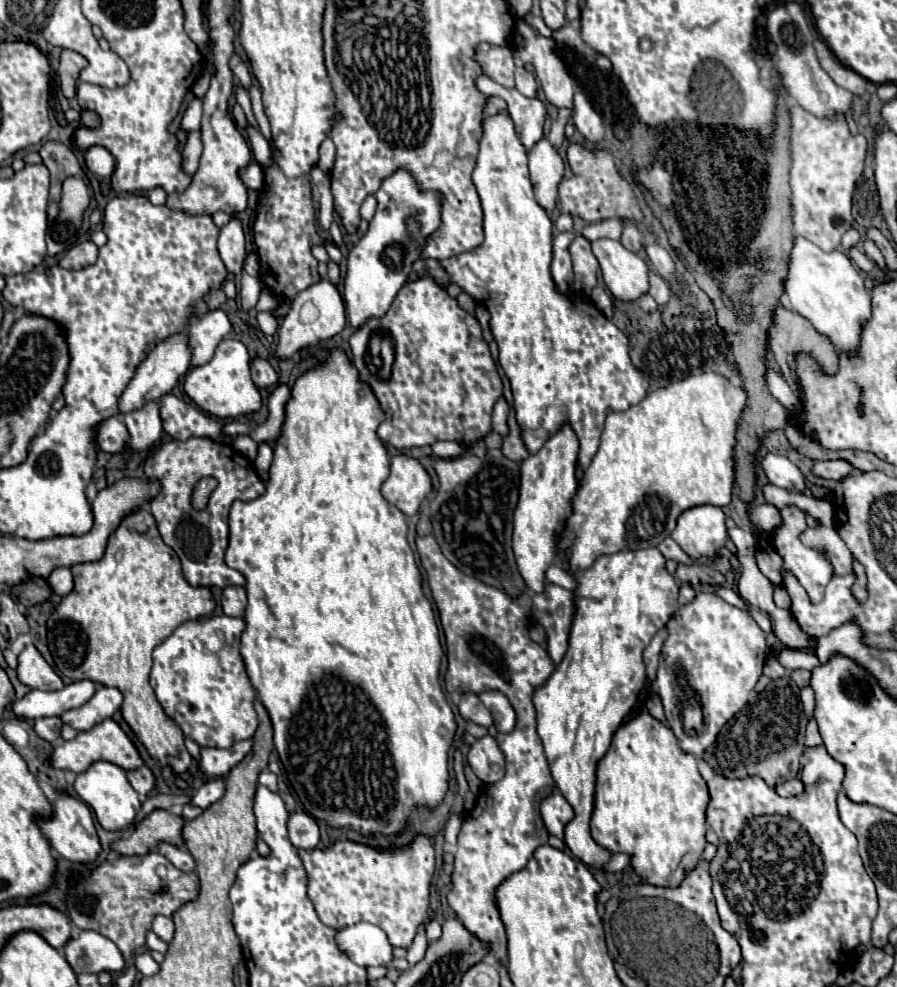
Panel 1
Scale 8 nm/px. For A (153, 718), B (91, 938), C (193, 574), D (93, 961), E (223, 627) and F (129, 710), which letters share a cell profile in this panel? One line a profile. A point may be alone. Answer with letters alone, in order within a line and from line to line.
A F
B D
C
E

